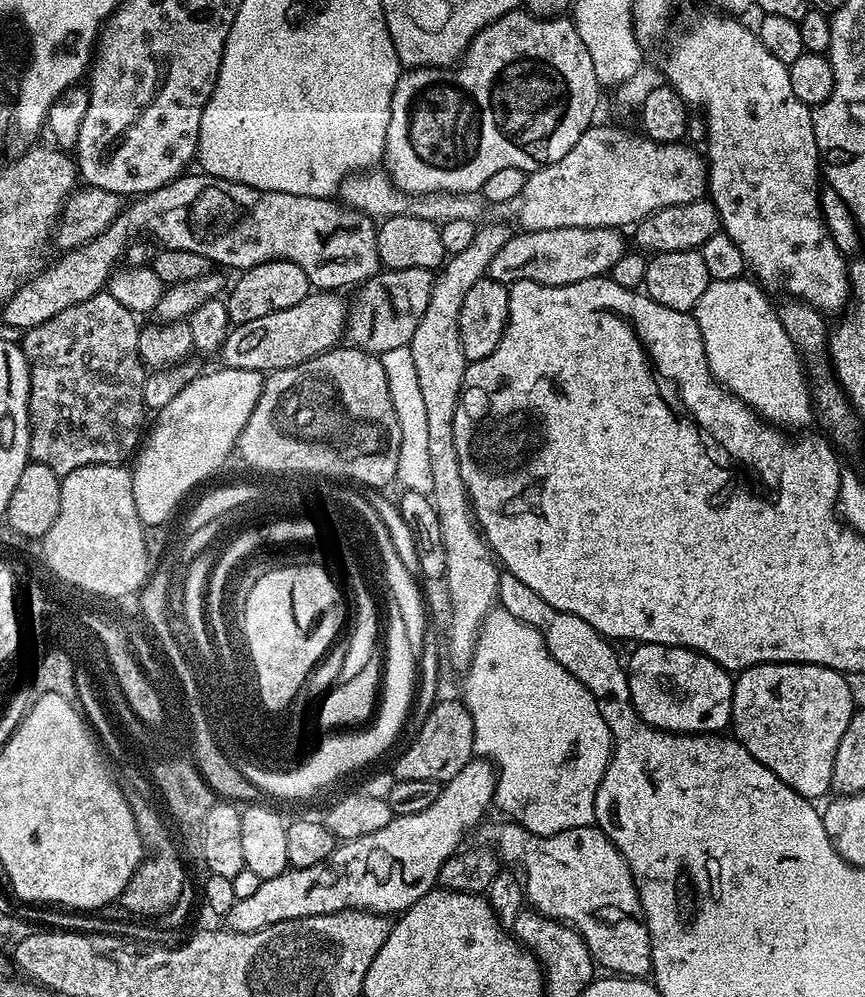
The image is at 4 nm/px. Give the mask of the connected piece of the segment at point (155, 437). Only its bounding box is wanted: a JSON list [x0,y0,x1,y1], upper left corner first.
[131,366,265,525]

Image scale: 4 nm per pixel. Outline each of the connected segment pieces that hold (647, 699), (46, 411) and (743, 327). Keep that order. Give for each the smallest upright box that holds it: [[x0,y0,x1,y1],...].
[[626,644,733,734],[22,290,146,478],[694,280,814,430]]

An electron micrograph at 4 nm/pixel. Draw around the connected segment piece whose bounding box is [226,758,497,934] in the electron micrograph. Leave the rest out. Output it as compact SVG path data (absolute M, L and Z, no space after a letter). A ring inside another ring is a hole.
M472 759L439 789L437 798L424 810L405 816L393 815L382 830L337 843L336 849L315 866L289 867L278 878L260 881L253 896L236 900L230 906L227 927L233 932L250 934L278 922L318 914L349 910L377 914L407 912L414 902L437 887L444 863L456 855L464 835L468 831L469 835L487 817L484 815L496 799L496 773L491 760Z

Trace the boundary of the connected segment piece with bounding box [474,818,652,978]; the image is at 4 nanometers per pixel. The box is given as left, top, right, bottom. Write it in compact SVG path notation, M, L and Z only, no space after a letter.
M499 819L493 824L481 823L475 829L474 836L477 836L484 843L481 845L495 853L505 865L517 864L520 867L519 875L522 877L527 903L535 911L549 916L551 920L569 924L584 939L593 961L599 967L601 964L602 967L608 968L604 970L617 976L647 977L652 971L652 951L644 911L630 866L624 861L614 842L610 842L608 835L595 826L578 826L574 830L562 830L553 836L536 836L511 819Z

